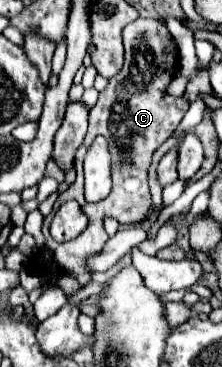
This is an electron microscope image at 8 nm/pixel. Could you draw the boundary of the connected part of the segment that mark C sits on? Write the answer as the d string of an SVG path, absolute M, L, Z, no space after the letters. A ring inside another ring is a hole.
M138 17L130 25L124 27L124 51L126 51L126 61L122 71L110 79L108 87L100 93L98 103L90 109L90 127L88 135L84 139L84 145L76 153L74 169L76 169L76 181L68 187L68 191L60 193L58 201L54 203L54 211L44 217L42 233L44 233L44 249L48 253L46 263L42 267L34 267L36 261L30 261L30 271L34 271L40 277L56 277L60 273L74 275L78 283L86 285L92 279L92 271L88 271L88 259L94 257L96 253L102 251L104 247L104 219L114 217L120 223L130 223L136 225L148 217L150 211L150 189L148 189L148 167L152 163L152 155L156 149L174 133L178 123L182 121L184 113L188 111L190 103L188 99L174 97L168 93L168 85L176 75L178 69L178 49L176 43L166 27L164 21L158 19L144 19ZM96 135L104 135L110 143L110 155L112 155L112 193L98 201L98 203L88 203L84 199L84 177L82 177L82 161L84 155L90 149L90 143L94 141ZM76 199L82 207L86 207L88 215L88 227L76 237L66 243L56 243L50 237L50 223L54 213L58 211L60 203ZM50 261L50 265L48 265Z

